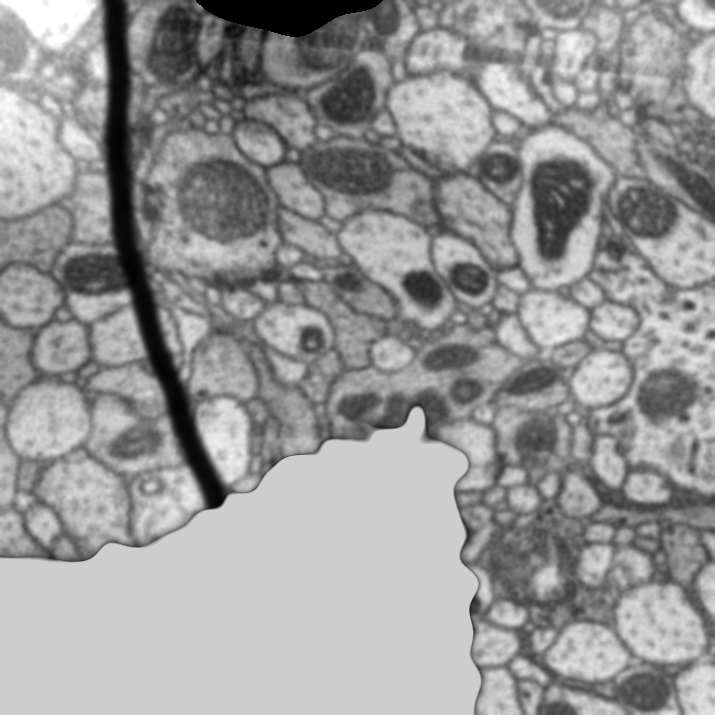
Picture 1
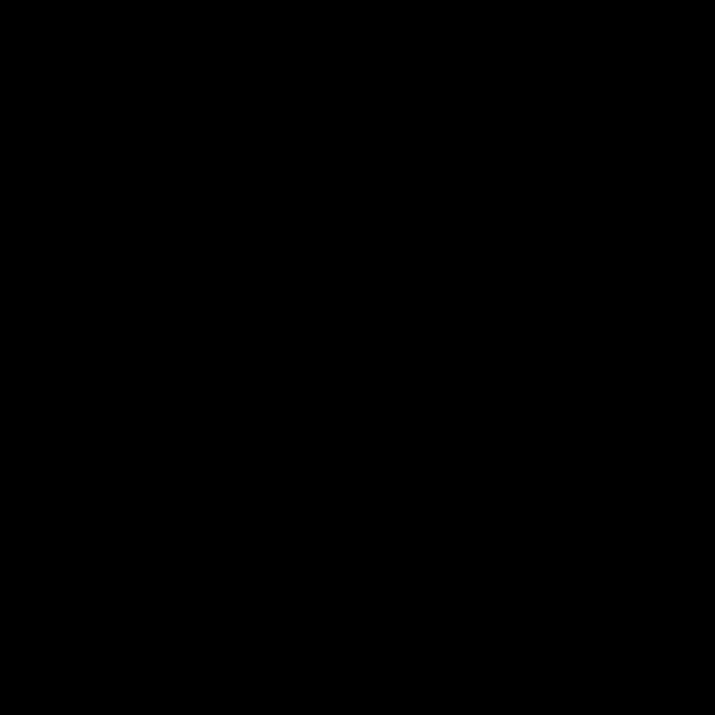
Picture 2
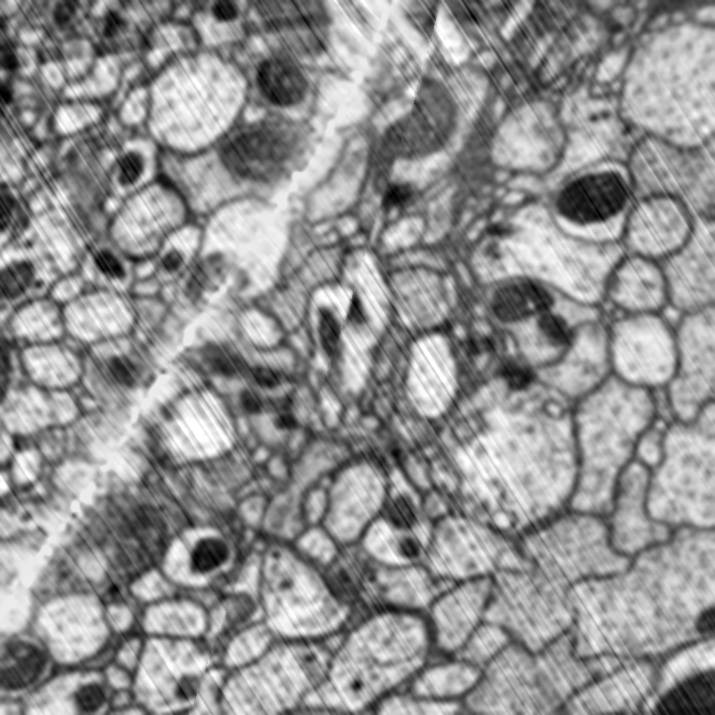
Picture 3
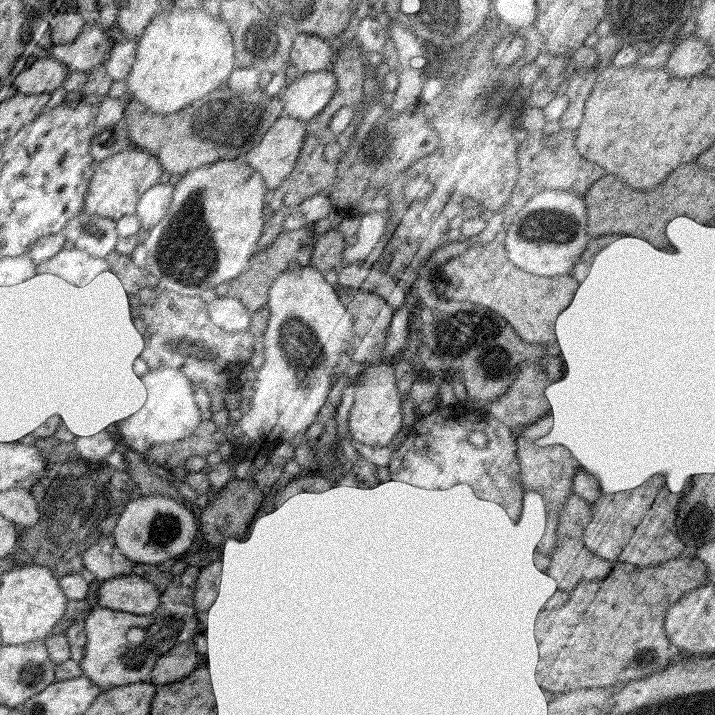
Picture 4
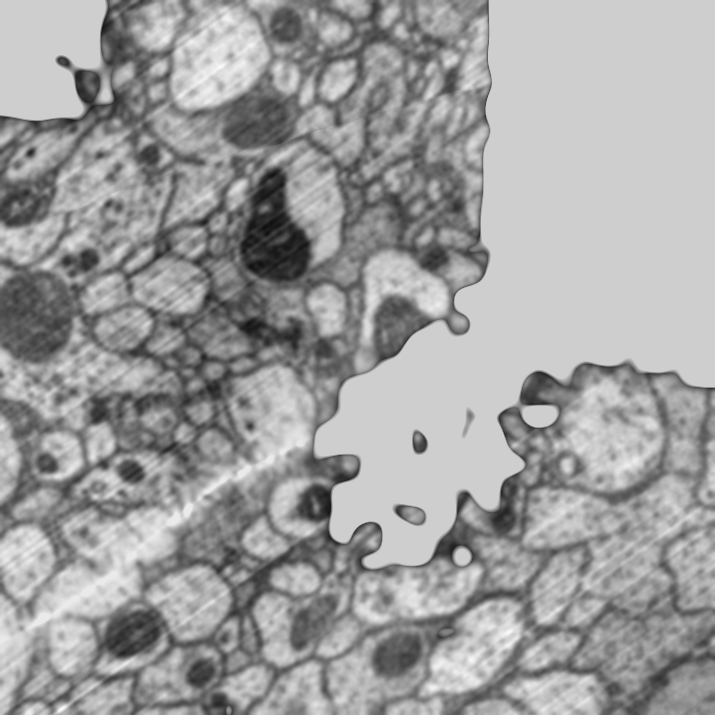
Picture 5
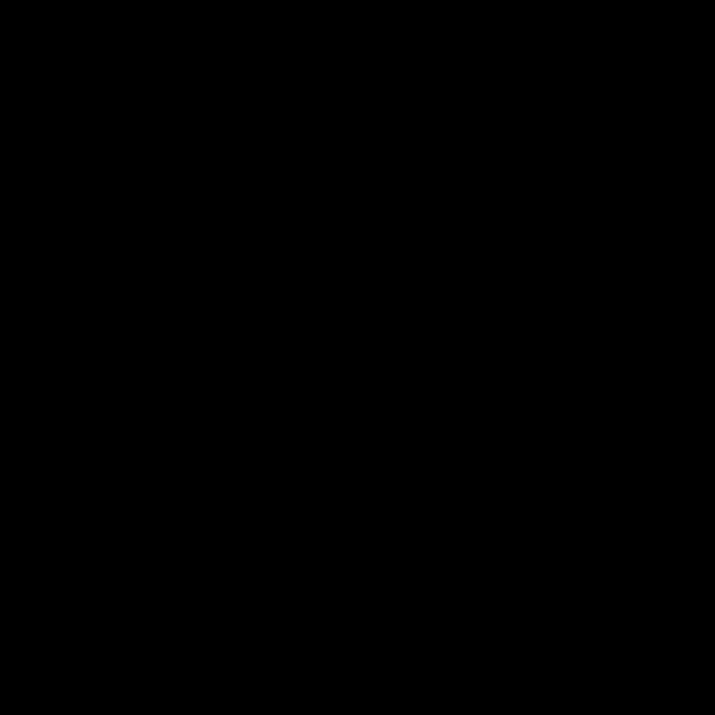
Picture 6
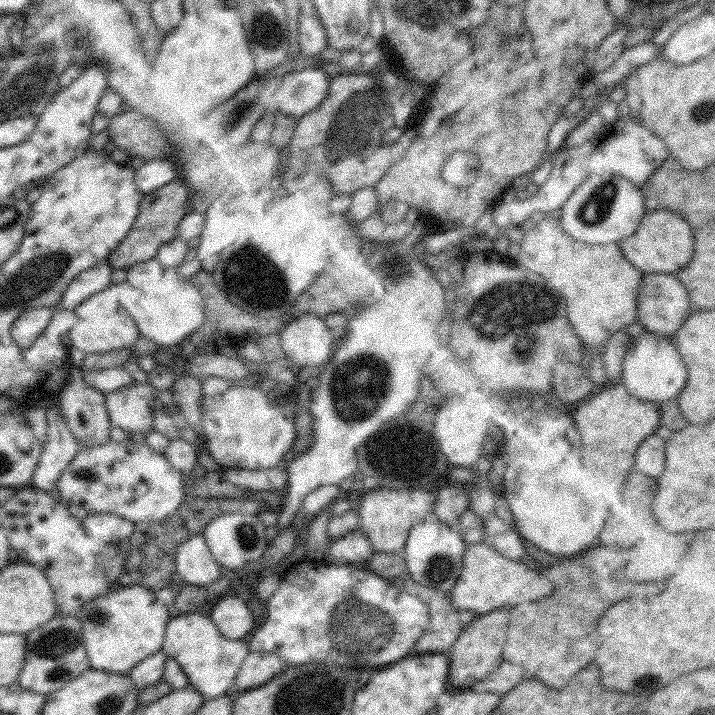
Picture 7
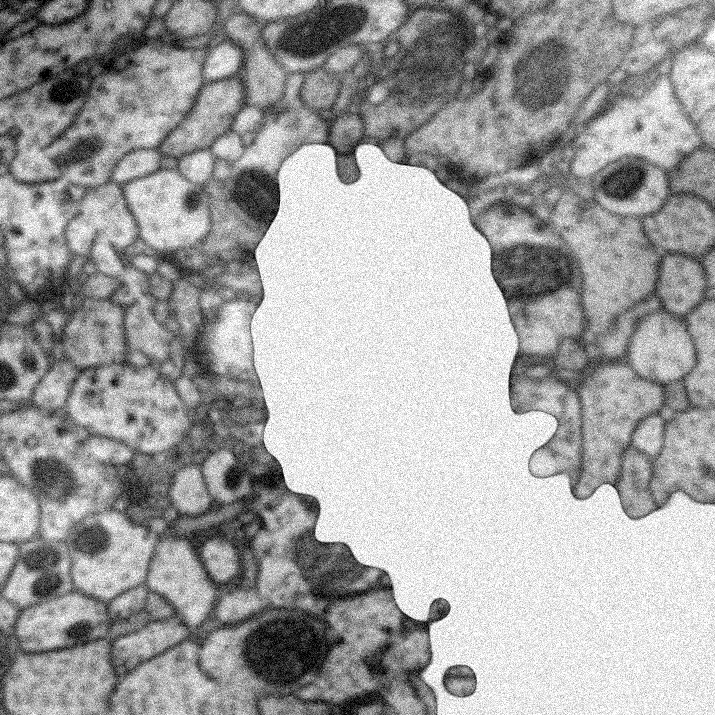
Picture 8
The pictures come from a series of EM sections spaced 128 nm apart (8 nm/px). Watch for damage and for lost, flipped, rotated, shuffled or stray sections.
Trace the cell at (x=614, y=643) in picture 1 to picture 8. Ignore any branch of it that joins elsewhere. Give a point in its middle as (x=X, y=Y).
(x=111, y=555)

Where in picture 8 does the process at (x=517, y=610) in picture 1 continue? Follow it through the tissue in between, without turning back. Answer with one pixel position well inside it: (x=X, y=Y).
(x=188, y=493)

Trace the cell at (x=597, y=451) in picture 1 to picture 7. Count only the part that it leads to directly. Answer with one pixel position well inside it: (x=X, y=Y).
(x=60, y=451)

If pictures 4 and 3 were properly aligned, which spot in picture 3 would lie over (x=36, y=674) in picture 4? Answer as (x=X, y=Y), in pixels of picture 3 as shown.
(x=92, y=703)

